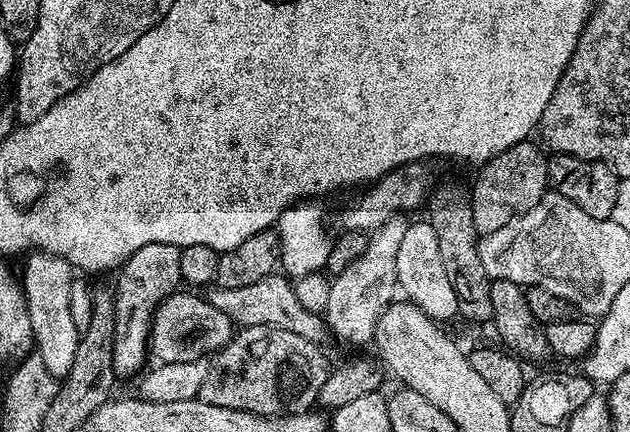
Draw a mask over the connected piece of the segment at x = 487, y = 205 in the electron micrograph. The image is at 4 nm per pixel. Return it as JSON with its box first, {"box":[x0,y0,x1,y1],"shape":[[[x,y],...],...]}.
{"box":[471,139,550,235],"shape":[[[526,139],[515,143],[515,147],[507,147],[507,151],[480,166],[478,173],[481,174],[471,188],[473,218],[478,234],[484,235],[499,231],[499,227],[507,227],[507,223],[531,211],[531,207],[535,207],[535,203],[539,203],[539,199],[550,188],[549,157],[540,144],[532,145],[531,142]]]}

